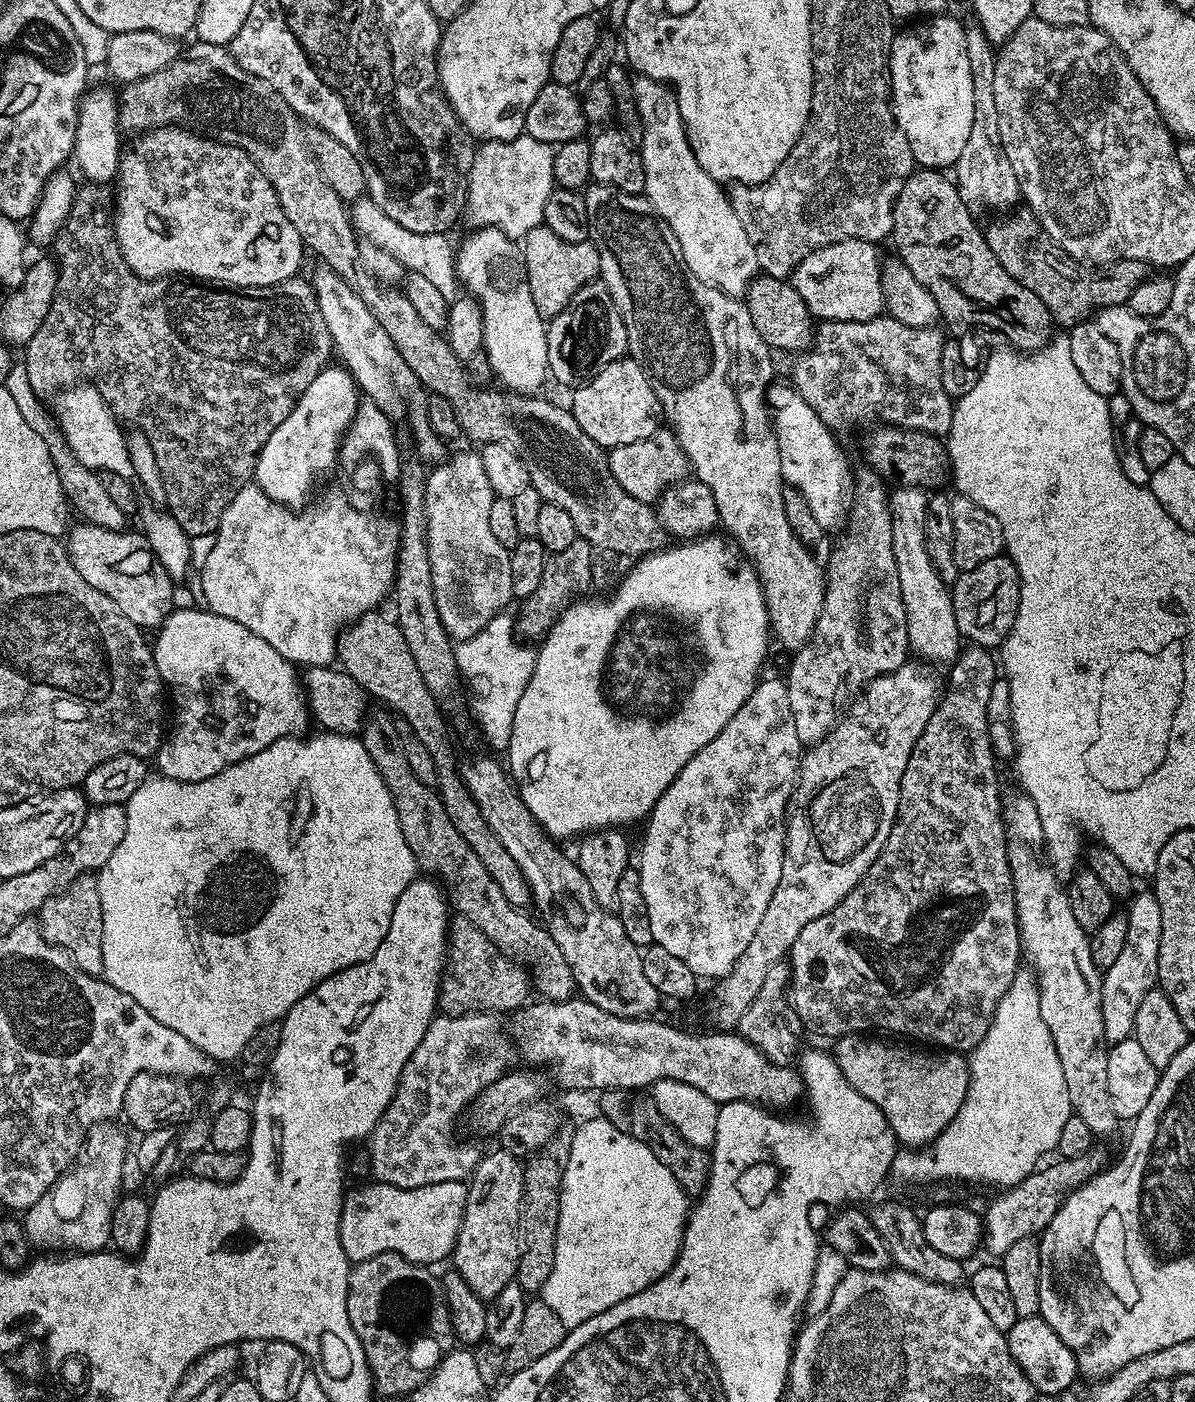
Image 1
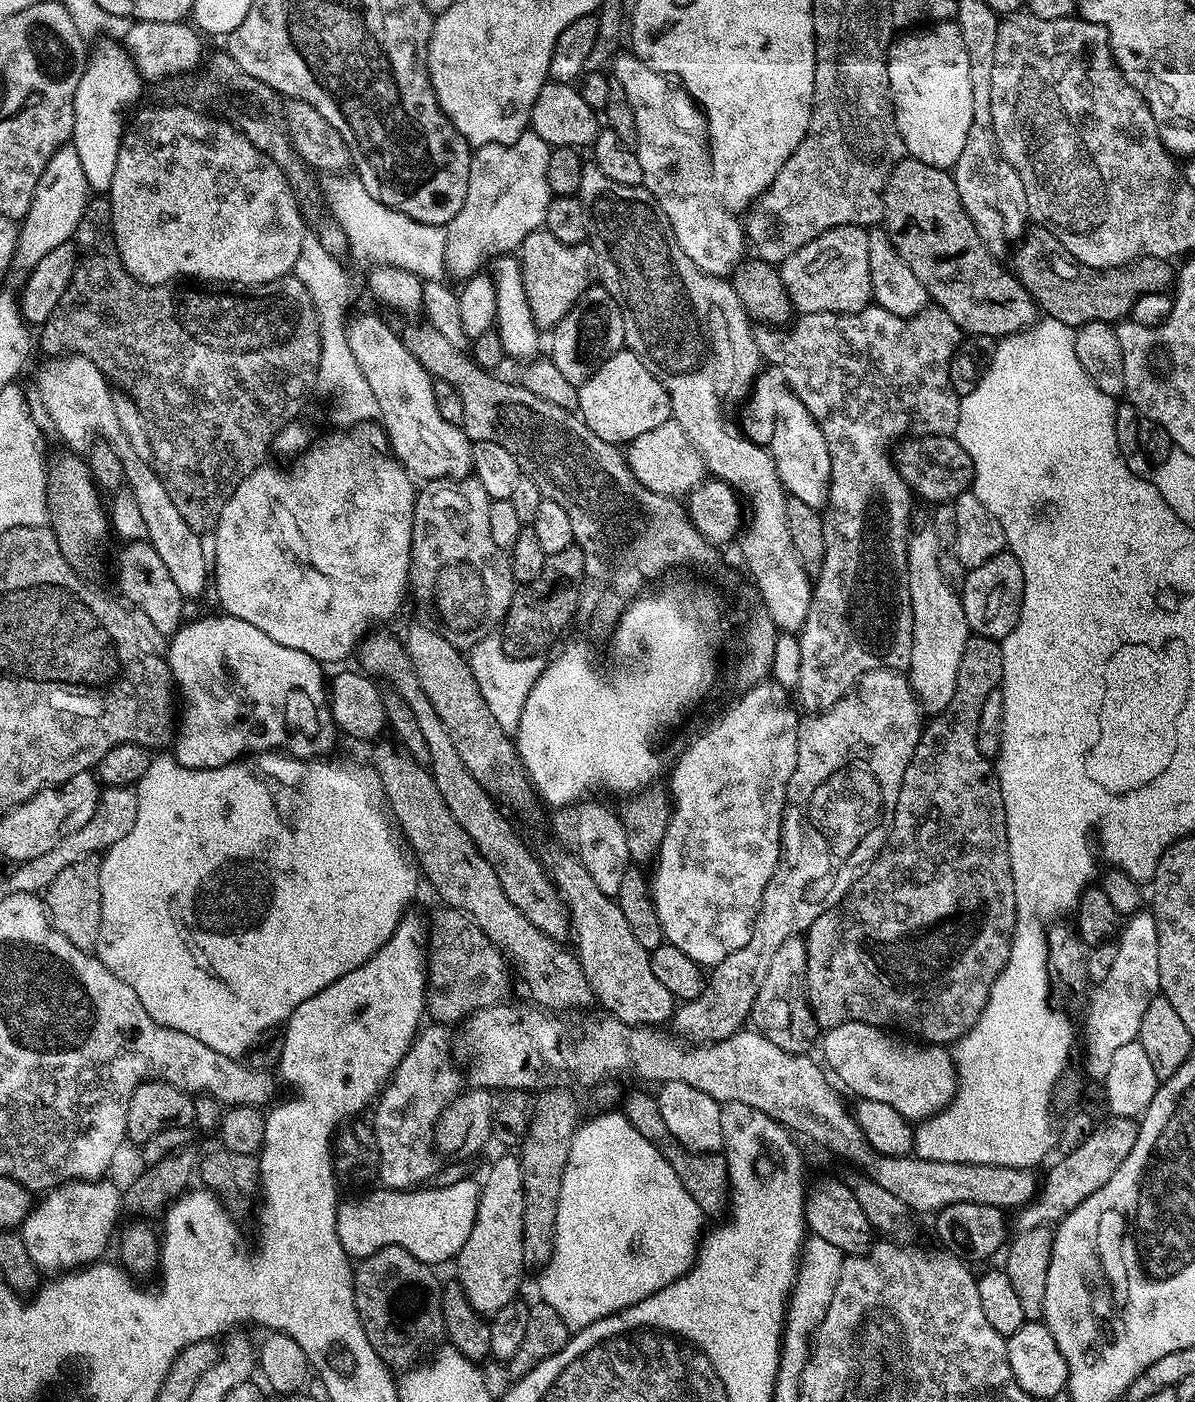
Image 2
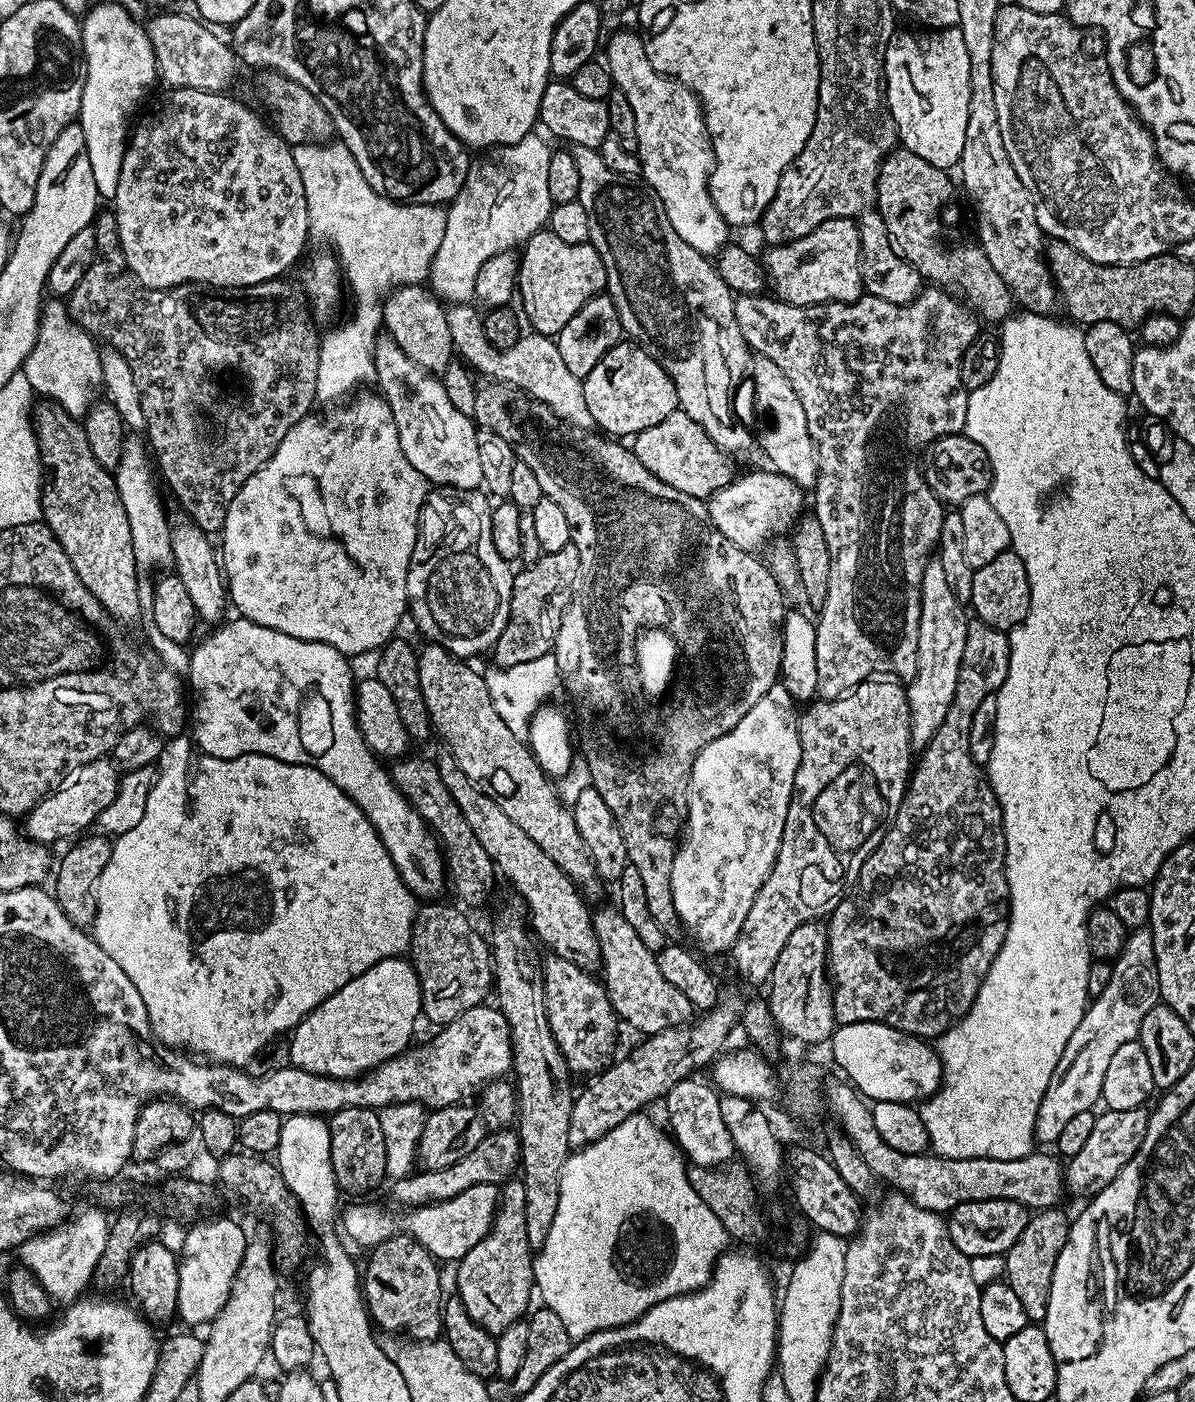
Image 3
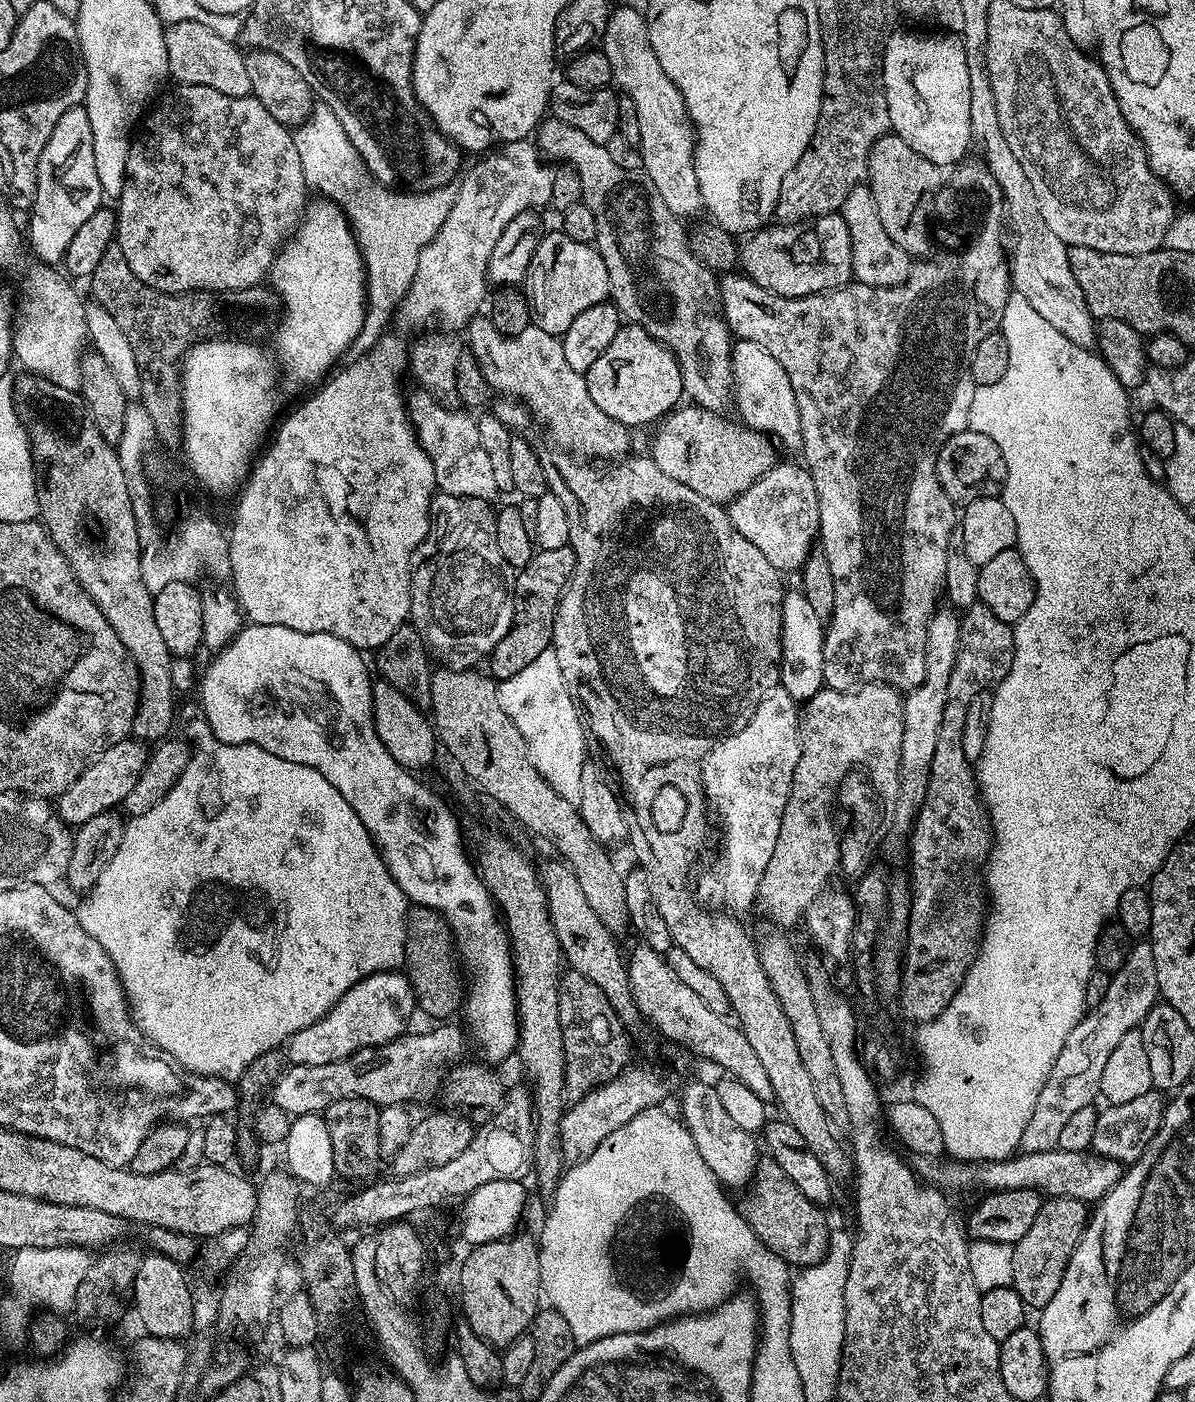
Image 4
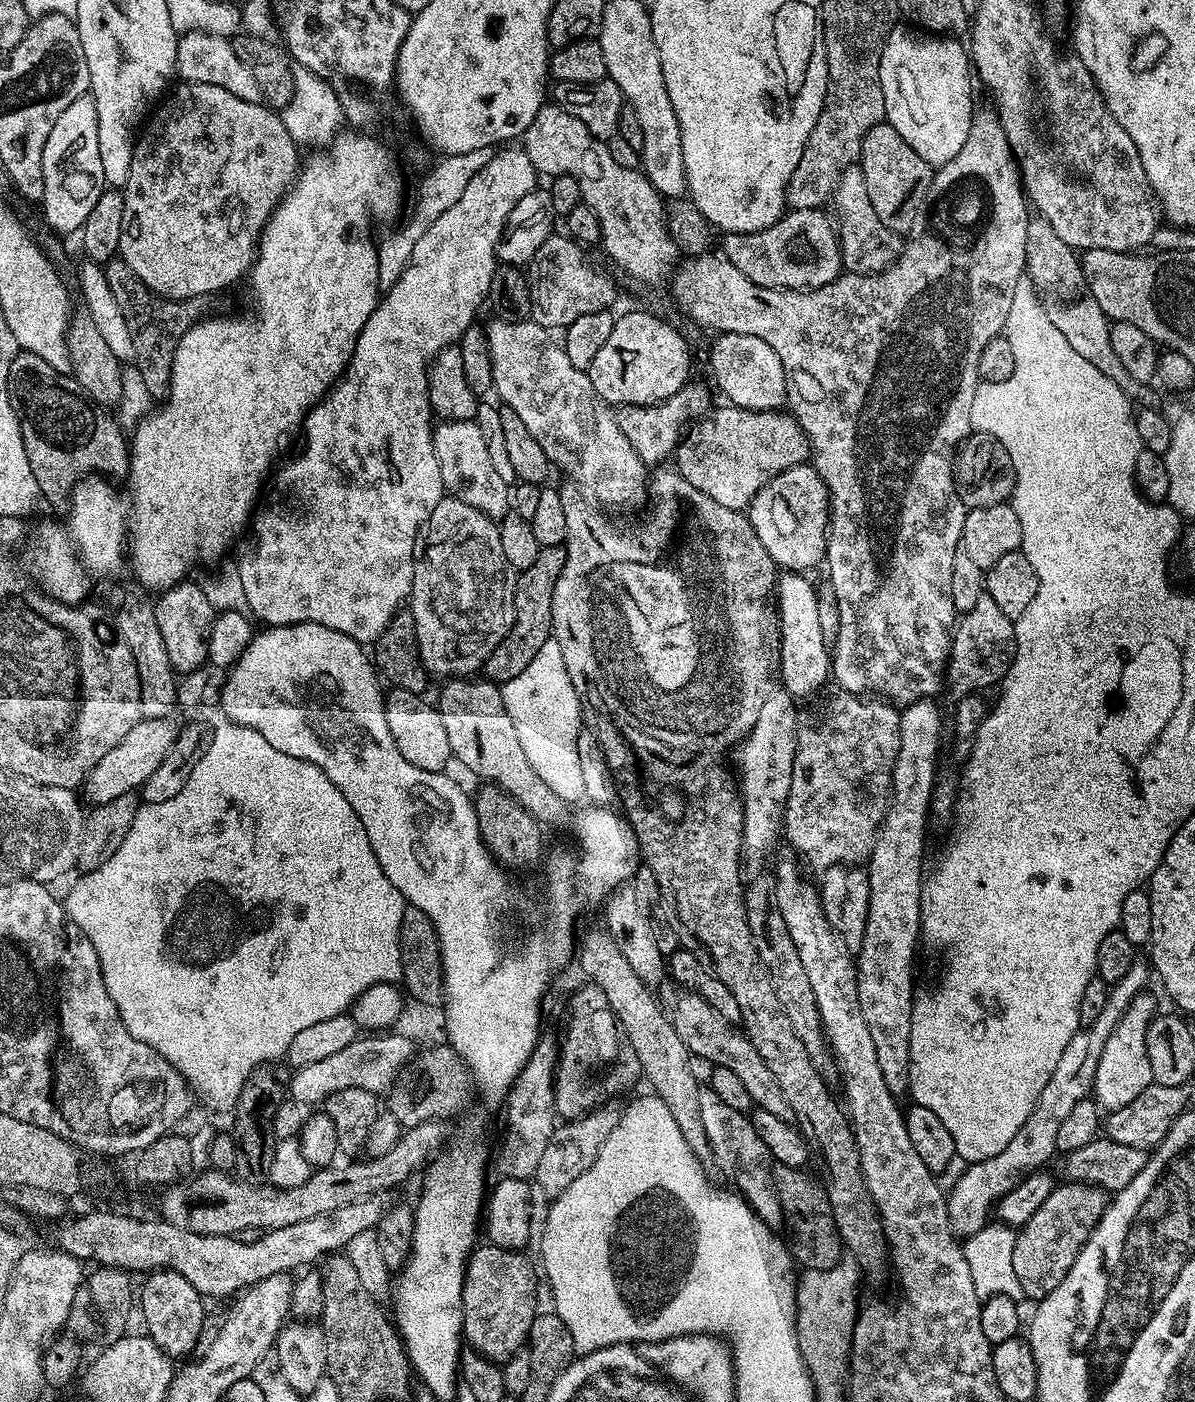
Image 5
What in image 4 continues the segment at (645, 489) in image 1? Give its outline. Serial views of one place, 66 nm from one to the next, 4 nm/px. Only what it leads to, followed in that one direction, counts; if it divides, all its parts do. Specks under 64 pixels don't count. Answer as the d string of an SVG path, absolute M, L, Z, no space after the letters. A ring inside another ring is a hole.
M677 407L663 417L662 423L655 429L657 432L652 440L650 455L658 470L662 470L662 474L670 474L670 478L682 482L682 486L690 486L694 494L702 494L702 498L715 504L727 505L746 490L750 490L750 486L754 486L754 482L758 482L758 478L766 475L778 462L777 445L763 432L756 432L735 419L723 420L720 414L707 408L684 407Z

